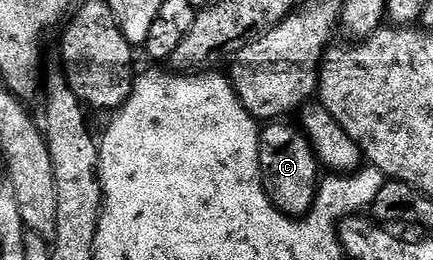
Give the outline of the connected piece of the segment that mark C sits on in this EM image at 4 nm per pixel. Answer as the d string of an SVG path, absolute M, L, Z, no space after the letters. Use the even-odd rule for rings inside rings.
M271 120L259 131L259 171L265 192L269 200L282 214L288 214L291 218L302 218L311 210L315 203L315 191L319 189L321 181L321 163L315 157L315 148L307 139L306 134L298 125L290 126L287 120Z

